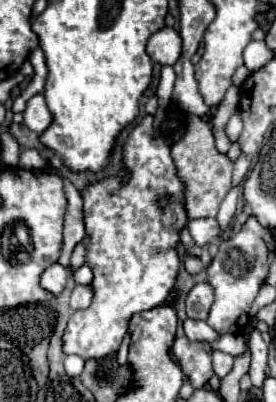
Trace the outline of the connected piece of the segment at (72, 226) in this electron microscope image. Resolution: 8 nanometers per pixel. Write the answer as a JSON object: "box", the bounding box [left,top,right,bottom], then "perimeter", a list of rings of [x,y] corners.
{"box":[58,180,85,266],"perimeter":[[[64,180],[64,186],[66,186],[68,210],[66,210],[66,218],[64,218],[64,240],[60,260],[58,260],[58,262],[60,262],[62,266],[68,266],[74,246],[85,236],[85,224],[80,192],[78,192],[68,180]]]}

